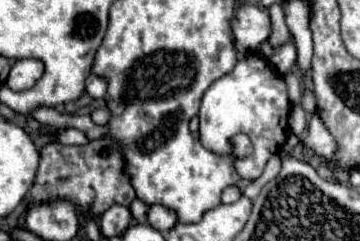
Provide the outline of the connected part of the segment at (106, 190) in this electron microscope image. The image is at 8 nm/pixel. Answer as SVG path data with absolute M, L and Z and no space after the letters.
M98 138L82 146L64 146L50 142L40 150L40 168L30 190L30 206L40 202L66 200L72 202L76 212L100 216L114 204L130 206L136 192L124 174L124 160L120 148L110 138Z

